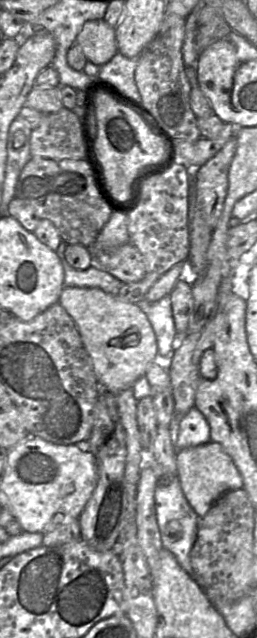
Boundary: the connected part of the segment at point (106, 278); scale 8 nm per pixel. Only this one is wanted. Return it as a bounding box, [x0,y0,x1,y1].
[56,240,122,294]

